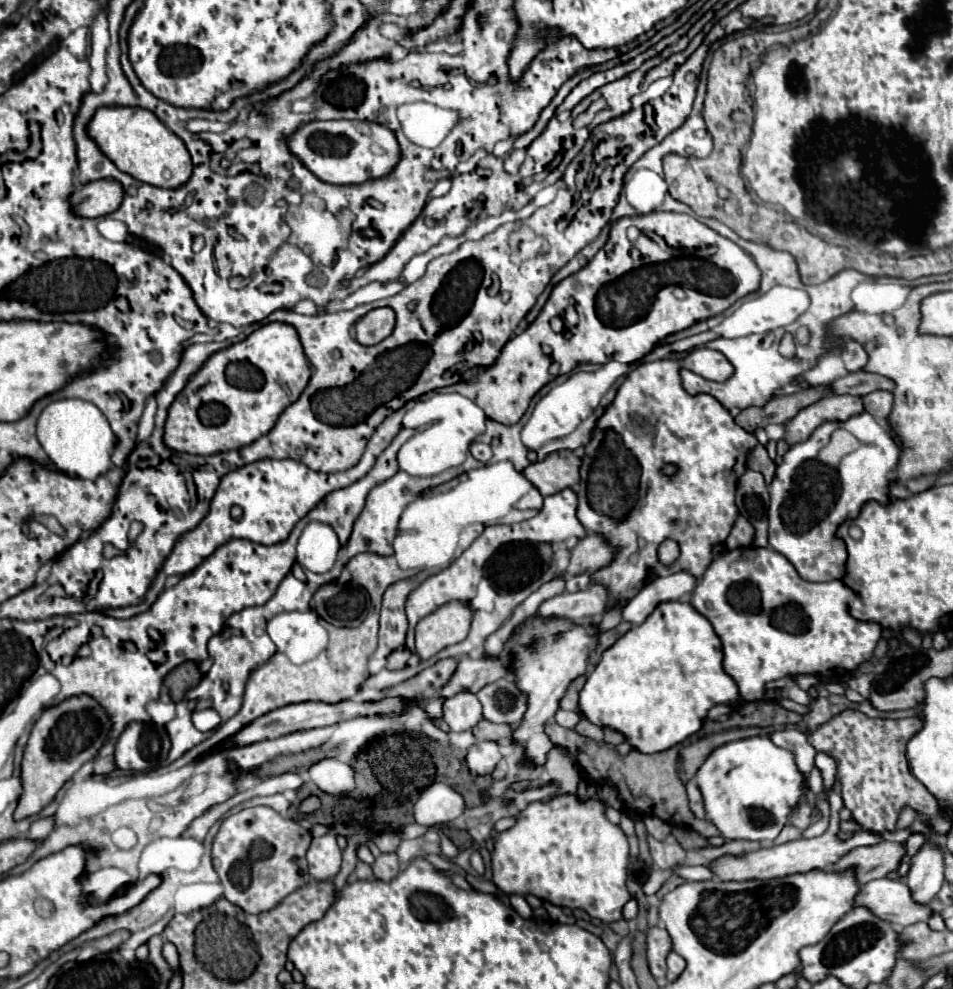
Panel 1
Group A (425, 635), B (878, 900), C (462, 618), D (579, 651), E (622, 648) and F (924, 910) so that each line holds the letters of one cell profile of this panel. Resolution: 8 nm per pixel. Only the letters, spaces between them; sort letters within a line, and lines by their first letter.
A C
B F
D
E

